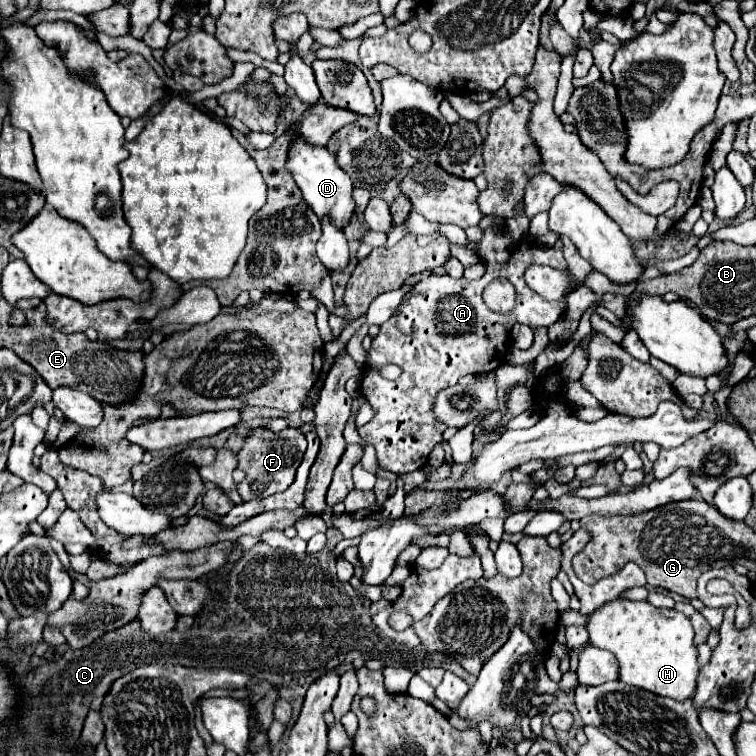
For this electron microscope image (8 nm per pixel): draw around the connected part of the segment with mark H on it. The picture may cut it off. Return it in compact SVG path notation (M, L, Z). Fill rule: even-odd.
M617 598L589 616L587 630L593 646L615 654L621 682L677 702L693 698L699 676L699 652L693 642L691 622L681 612L653 608L645 600L631 602Z

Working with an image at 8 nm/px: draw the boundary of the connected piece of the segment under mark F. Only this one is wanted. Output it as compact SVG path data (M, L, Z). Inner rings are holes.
M265 428L251 430L251 436L245 438L239 450L239 460L241 460L239 466L247 472L245 480L237 484L237 492L241 494L241 498L243 500L267 498L275 492L287 490L295 480L295 472L303 460L305 448L307 448L307 440L301 430L295 428L285 428L281 432L269 432ZM243 460L249 460L249 464L245 464Z

